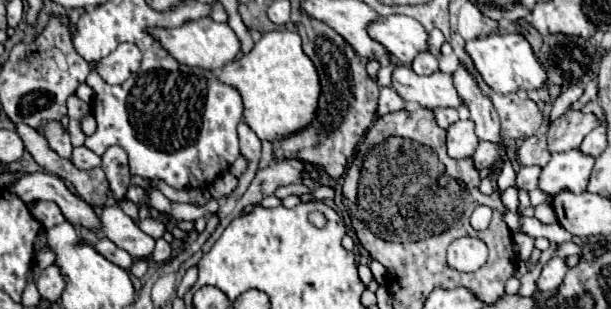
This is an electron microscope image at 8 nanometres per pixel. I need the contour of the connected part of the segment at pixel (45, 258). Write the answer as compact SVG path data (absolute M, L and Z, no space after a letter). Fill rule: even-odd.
M46 245L36 255L36 265L40 269L47 268L52 265L55 261L56 254Z

